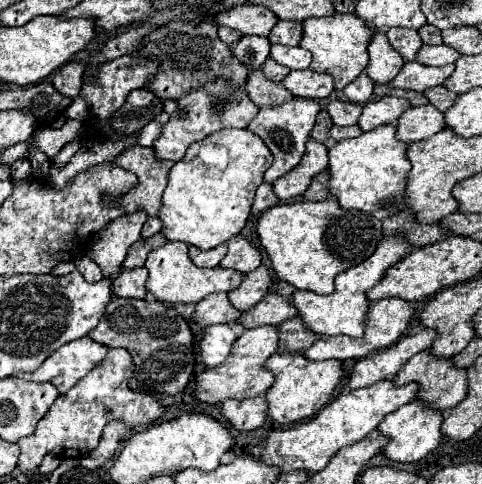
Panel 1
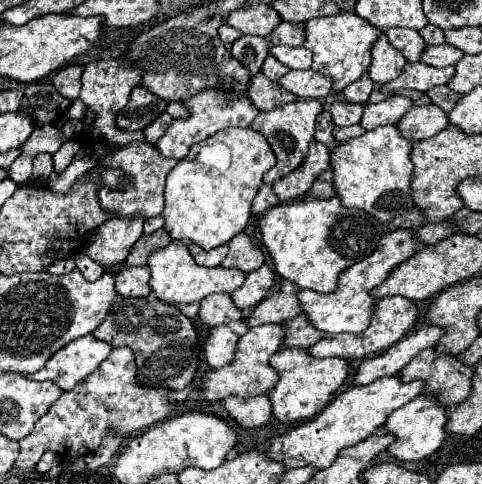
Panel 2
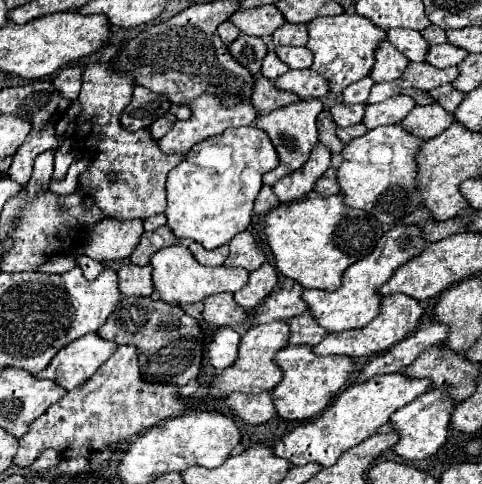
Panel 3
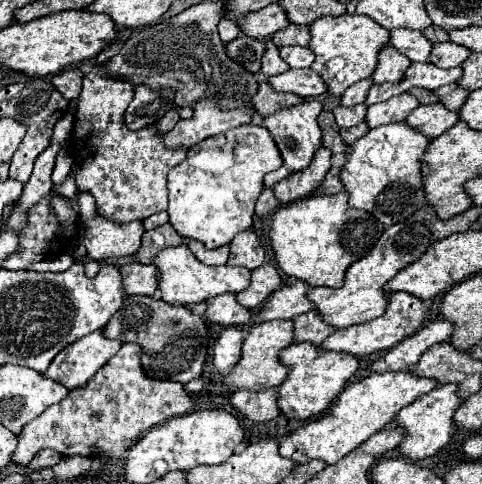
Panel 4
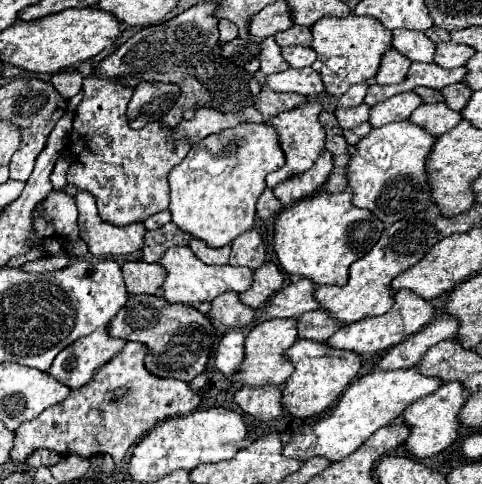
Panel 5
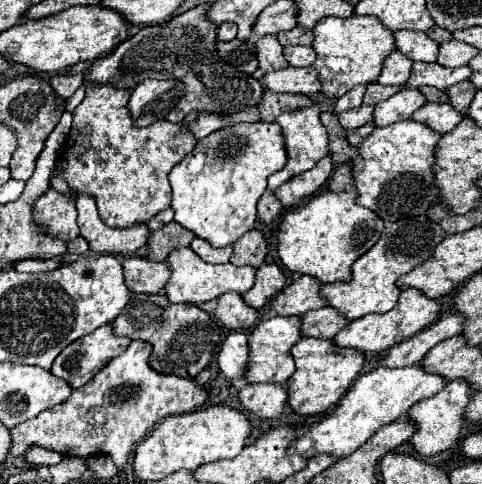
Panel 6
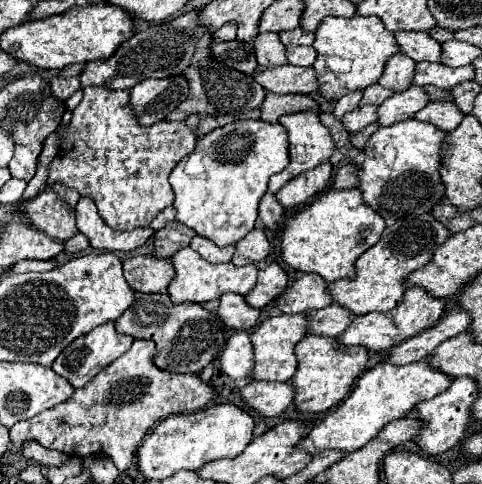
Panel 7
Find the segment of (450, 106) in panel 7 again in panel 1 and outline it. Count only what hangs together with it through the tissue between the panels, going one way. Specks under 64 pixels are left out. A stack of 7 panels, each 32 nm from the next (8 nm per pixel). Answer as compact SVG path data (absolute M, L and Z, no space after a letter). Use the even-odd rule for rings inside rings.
M426 104L426 106L418 106L418 108L408 108L398 118L396 136L398 136L398 140L404 140L410 144L410 142L426 140L444 128L446 128L444 114L436 106Z

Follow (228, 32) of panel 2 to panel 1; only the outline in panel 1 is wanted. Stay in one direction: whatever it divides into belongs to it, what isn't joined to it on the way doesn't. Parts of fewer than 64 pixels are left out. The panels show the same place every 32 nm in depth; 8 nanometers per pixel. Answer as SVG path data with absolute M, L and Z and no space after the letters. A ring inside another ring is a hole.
M226 26L218 28L218 36L224 44L230 44L230 46L242 38L242 34L238 30L232 30L232 28L226 28Z

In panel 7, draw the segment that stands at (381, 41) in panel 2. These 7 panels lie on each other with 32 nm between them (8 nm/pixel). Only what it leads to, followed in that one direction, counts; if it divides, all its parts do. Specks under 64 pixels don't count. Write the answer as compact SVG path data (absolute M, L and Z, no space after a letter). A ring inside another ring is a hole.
M396 54L388 60L386 70L378 80L378 84L392 92L404 92L406 88L412 86L414 72L416 72L416 62L404 54Z

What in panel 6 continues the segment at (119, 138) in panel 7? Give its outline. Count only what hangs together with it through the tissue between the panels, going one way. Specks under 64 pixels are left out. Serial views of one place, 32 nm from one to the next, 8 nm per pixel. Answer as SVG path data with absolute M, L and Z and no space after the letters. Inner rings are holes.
M92 82L86 84L86 96L74 110L72 128L64 142L66 150L52 170L52 176L56 176L60 170L60 176L78 194L92 196L96 200L100 218L112 228L132 228L136 224L146 224L158 212L168 208L172 202L168 174L188 152L192 152L196 144L196 138L192 138L192 134L182 124L158 122L148 128L136 128L128 110L128 98L130 90L116 90L112 86L98 86Z

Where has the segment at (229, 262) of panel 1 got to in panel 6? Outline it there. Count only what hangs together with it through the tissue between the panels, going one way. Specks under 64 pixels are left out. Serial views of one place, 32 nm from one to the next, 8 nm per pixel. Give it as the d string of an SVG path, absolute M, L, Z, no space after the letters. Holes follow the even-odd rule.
M250 230L240 240L234 242L234 254L230 262L234 266L254 266L258 268L268 254L266 238L260 230Z

